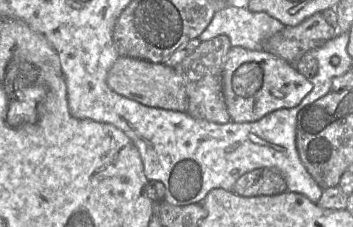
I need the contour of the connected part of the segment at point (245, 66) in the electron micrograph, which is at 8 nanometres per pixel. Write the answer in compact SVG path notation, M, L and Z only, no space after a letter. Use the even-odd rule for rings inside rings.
M231 47L223 67L223 94L231 121L255 122L265 115L297 106L312 90L312 83L294 65L264 50Z

